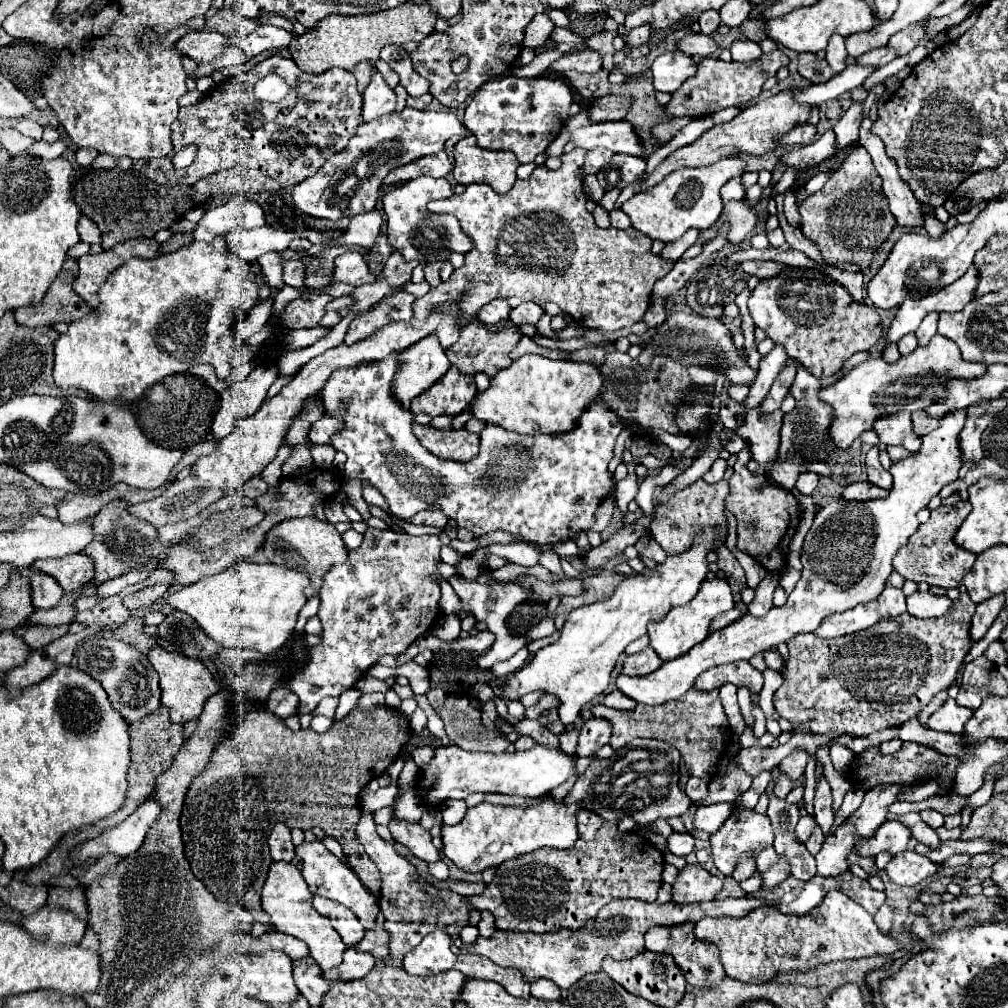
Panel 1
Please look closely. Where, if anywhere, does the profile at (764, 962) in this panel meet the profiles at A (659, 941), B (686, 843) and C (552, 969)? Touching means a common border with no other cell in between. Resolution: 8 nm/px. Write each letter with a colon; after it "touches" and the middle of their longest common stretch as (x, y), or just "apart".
A: touches (713, 946)
B: apart
C: touches (733, 917)

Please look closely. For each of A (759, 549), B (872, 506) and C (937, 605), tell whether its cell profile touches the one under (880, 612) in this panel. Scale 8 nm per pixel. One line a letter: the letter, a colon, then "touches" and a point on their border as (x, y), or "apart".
A: apart
B: touches (849, 609)
C: touches (905, 604)

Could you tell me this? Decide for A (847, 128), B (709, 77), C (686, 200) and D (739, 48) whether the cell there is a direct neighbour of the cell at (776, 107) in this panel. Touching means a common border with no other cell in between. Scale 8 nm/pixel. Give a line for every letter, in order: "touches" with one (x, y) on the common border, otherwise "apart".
A: apart
B: touches (749, 104)
C: touches (687, 167)
D: apart

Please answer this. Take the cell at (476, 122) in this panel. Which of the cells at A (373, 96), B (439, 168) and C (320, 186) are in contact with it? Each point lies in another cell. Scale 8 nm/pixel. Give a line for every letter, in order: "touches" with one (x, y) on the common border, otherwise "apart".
A: apart
B: apart
C: touches (465, 127)

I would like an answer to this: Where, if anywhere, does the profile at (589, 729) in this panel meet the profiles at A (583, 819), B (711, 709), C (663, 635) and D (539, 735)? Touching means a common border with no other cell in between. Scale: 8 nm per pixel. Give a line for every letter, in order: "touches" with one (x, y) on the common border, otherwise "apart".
A: apart
B: touches (610, 725)
C: apart
D: apart

